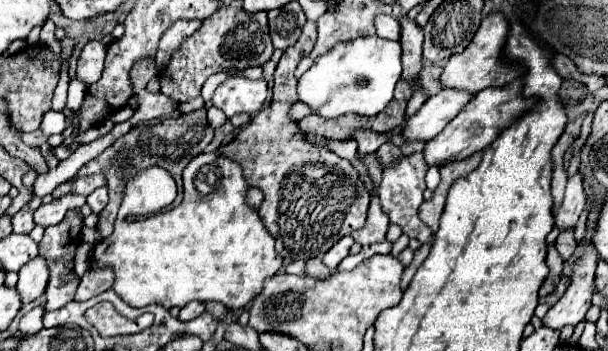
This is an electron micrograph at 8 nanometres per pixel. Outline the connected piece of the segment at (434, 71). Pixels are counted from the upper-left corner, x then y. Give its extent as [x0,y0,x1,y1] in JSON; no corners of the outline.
[420,64,442,96]

